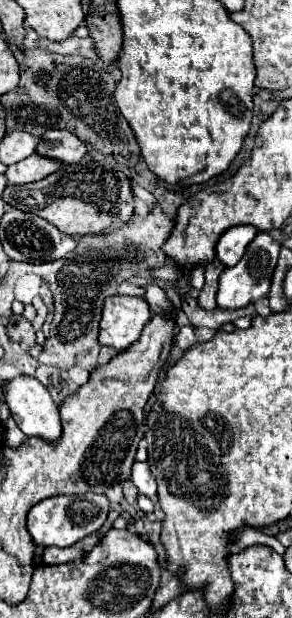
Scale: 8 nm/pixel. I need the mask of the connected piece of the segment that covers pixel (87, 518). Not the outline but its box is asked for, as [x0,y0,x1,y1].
[27,493,109,547]

